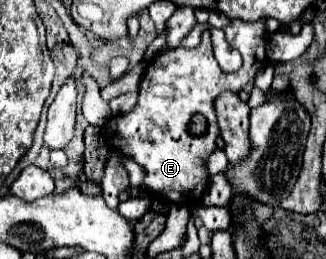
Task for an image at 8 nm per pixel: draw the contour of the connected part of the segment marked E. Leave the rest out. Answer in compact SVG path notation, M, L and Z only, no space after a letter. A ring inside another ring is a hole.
M232 20L232 24L224 30L226 42L232 44L232 48L240 48L244 58L244 64L238 72L226 74L220 70L212 52L210 30L204 30L198 48L168 49L152 60L140 84L140 98L134 110L128 114L116 114L108 120L104 132L110 138L112 148L144 164L148 172L144 180L146 190L158 192L172 202L200 202L200 196L210 180L206 160L216 150L216 138L220 136L214 100L224 90L242 90L250 80L254 80L256 72L268 64L264 22L266 20ZM194 114L202 114L208 120L206 132L200 136L194 136L188 130L190 118Z

